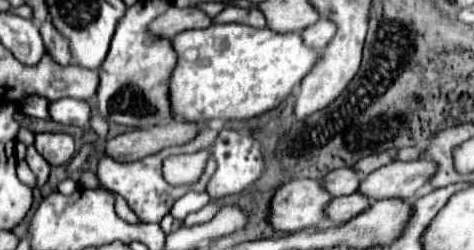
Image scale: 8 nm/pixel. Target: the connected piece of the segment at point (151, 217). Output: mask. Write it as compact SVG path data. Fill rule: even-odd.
M203 126L203 130L199 130L199 134L195 134L195 138L191 138L191 142L185 142L183 146L163 148L161 152L151 154L151 156L145 156L145 158L135 160L135 162L123 162L123 164L121 164L121 162L105 156L105 158L99 160L99 168L97 168L99 182L101 182L105 188L121 194L121 196L125 198L125 202L129 204L129 208L137 214L137 218L139 218L141 222L161 222L163 216L165 216L165 214L171 210L171 206L175 204L175 200L179 200L183 194L187 194L187 192L203 192L205 186L207 186L207 182L209 182L209 178L211 178L211 174L213 174L213 170L215 170L215 168L213 168L213 158L209 156L207 168L205 168L205 172L203 172L203 176L201 176L199 182L195 182L195 184L191 184L191 186L177 186L177 188L175 188L175 186L169 186L169 184L163 180L161 162L163 162L167 156L171 156L171 154L191 154L191 152L205 150L205 148L209 150L209 148L211 148L211 142L215 142L215 138L217 138L217 132L211 130L211 128L207 128L207 126Z

